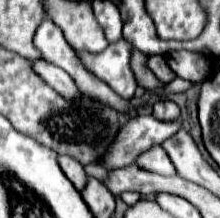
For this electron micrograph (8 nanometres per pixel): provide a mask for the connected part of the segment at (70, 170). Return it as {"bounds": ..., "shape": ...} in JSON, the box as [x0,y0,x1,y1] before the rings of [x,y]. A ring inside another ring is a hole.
{"bounds":[59,156,87,190],"shape":[[[59,156],[59,166],[63,170],[63,174],[73,182],[73,186],[77,190],[83,190],[87,184],[87,174],[83,170],[83,164],[79,164],[79,160],[75,160],[73,156]]]}

